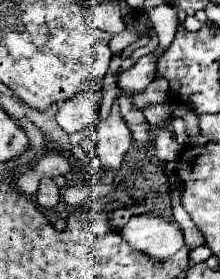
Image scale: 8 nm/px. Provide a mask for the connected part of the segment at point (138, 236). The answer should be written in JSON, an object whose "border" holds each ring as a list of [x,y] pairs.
{"border":[[[132,216],[120,236],[138,252],[164,262],[184,246],[182,230],[176,222],[154,216]]]}

